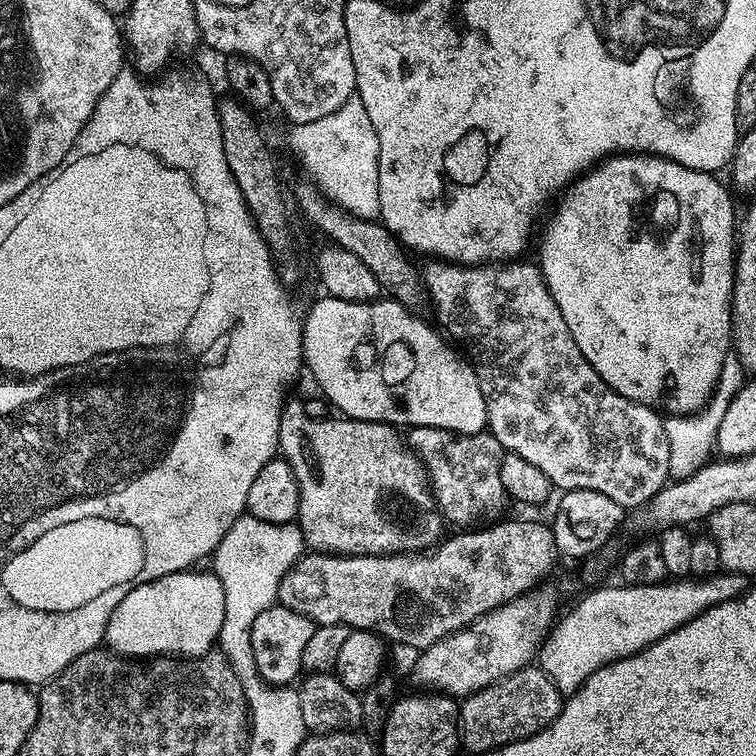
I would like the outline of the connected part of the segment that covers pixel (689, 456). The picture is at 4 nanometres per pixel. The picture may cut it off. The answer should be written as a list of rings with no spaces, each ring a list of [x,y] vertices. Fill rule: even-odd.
[[[730,351],[726,354],[726,362],[722,362],[722,374],[718,378],[716,388],[712,391],[712,396],[697,412],[690,412],[686,416],[668,414],[663,417],[666,442],[670,442],[670,470],[668,474],[673,481],[690,478],[713,457],[722,418],[725,417],[726,410],[729,409],[731,402],[745,383],[746,369],[739,360],[736,351]]]

